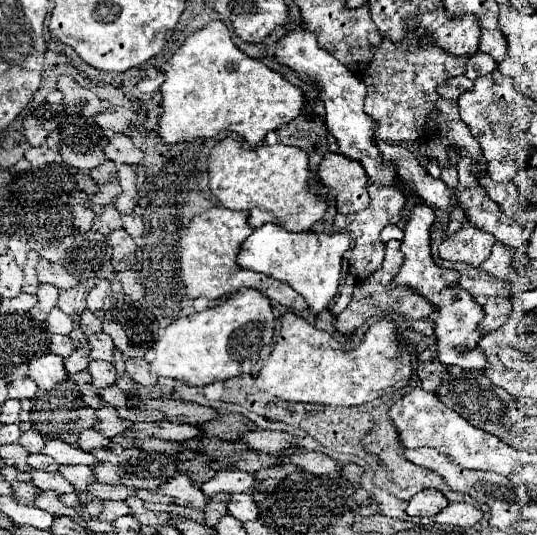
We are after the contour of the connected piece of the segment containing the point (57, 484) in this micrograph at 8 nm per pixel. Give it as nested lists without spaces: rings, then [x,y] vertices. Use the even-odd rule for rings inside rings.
[[[30,472],[30,484],[36,486],[38,490],[52,490],[56,494],[68,494],[74,492],[74,486],[70,482],[64,482],[64,478],[56,472]]]

